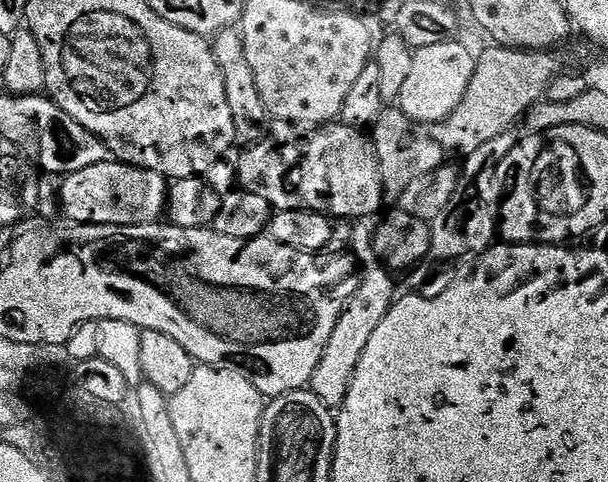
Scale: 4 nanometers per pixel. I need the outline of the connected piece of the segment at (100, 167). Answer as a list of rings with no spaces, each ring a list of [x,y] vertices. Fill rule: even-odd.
[[[118,160],[93,164],[93,168],[84,168],[62,179],[63,187],[58,187],[57,202],[66,221],[80,226],[145,226],[155,224],[164,217],[167,208],[168,179],[157,172],[142,170],[136,166],[127,166]]]

